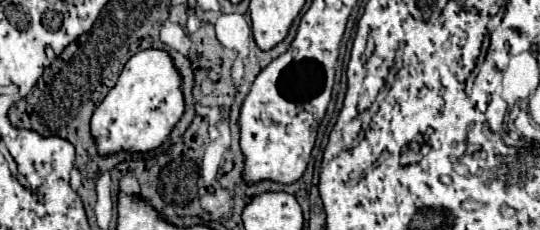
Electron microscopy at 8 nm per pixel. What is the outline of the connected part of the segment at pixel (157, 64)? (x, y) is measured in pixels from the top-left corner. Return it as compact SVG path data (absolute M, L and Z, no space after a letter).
M149 47L135 53L125 63L115 87L92 115L90 128L99 155L113 155L119 151L147 153L161 147L185 111L181 83L183 77L167 51Z

